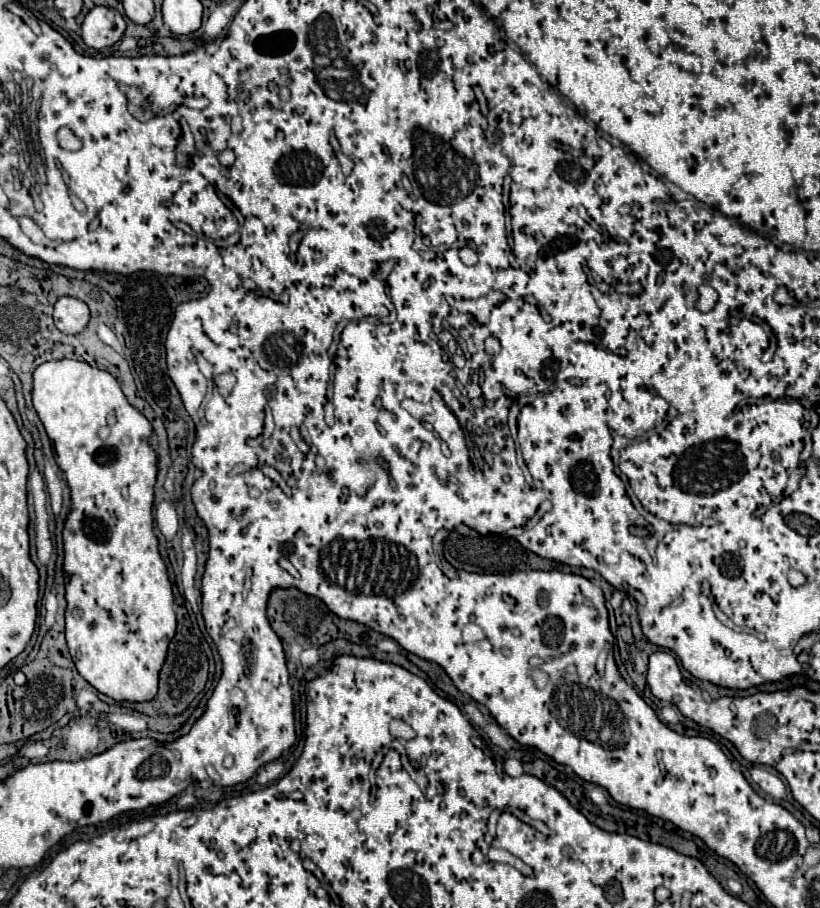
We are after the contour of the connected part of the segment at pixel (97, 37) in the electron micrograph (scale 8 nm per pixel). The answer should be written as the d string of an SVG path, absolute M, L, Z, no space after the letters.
M95 6L87 12L83 24L81 24L81 38L91 48L107 48L113 46L117 40L121 40L125 32L125 20L123 16L105 6Z

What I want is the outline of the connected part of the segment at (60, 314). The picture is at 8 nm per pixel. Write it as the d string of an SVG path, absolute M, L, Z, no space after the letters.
M61 296L53 310L55 326L65 334L79 334L89 322L89 308L85 302L73 296Z

